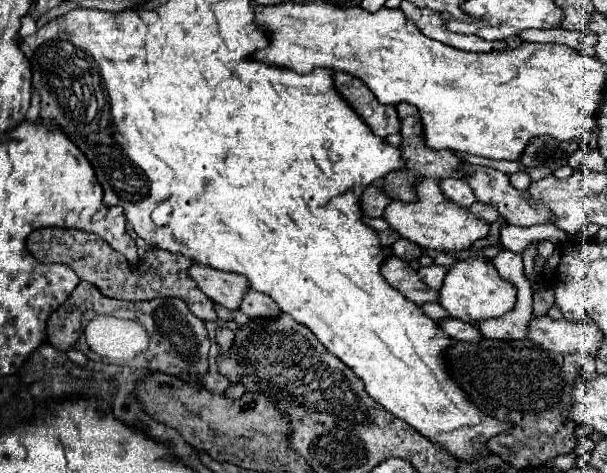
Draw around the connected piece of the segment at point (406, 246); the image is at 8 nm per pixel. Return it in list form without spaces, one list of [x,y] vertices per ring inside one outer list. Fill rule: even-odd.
[[[398,238],[390,248],[392,248],[392,252],[394,252],[400,260],[404,260],[404,262],[410,262],[410,260],[416,260],[418,256],[422,256],[422,248],[416,246],[414,242],[404,240],[404,238]]]

